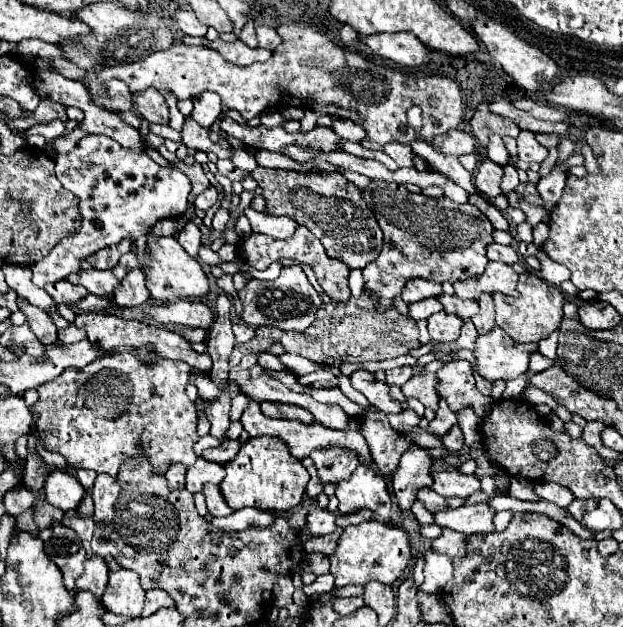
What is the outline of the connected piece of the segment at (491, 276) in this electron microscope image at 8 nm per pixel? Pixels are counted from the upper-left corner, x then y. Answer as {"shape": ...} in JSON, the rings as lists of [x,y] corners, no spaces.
{"shape":[[[489,261],[483,275],[479,275],[475,279],[467,279],[467,281],[457,281],[457,283],[453,283],[453,287],[455,287],[457,297],[471,299],[471,301],[477,301],[477,295],[493,293],[493,291],[501,291],[503,295],[517,297],[517,289],[515,289],[517,273],[513,271],[511,265]]]}

